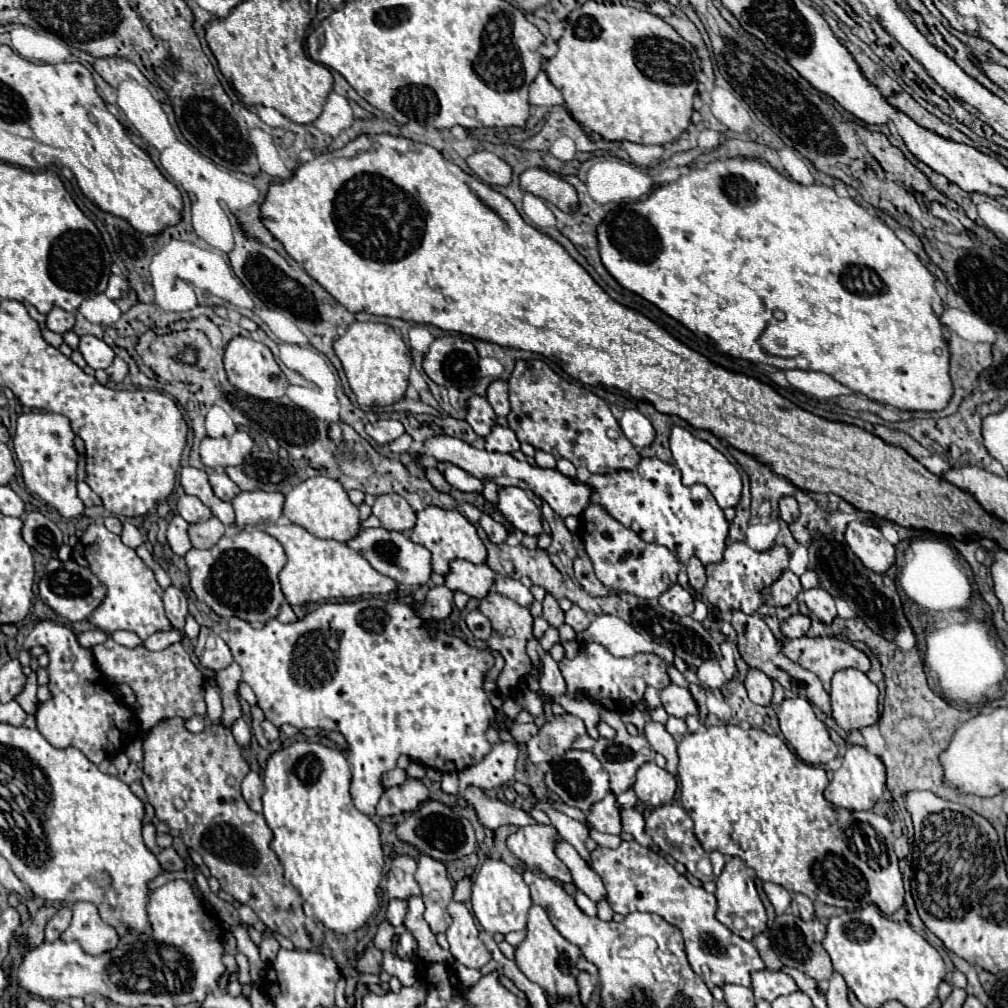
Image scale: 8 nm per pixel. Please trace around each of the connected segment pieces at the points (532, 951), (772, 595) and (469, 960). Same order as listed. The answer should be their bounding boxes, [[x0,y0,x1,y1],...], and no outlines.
[[515,905,581,1005],[763,569,803,607],[445,901,491,969]]

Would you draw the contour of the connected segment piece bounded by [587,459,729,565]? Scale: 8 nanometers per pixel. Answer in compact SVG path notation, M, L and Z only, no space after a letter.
M641 459L637 471L617 471L613 475L591 475L587 483L595 489L591 503L605 507L621 525L633 529L641 539L655 541L671 549L685 565L693 555L703 565L723 557L729 521L705 485L685 487L675 465L659 459Z

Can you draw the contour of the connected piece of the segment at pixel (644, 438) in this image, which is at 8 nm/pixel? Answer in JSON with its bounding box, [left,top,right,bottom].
[619,409,655,449]

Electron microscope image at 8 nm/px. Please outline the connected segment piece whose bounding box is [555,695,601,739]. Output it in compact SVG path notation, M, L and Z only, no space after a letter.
M563 695L563 697L555 699L555 703L559 703L567 713L573 713L573 715L581 717L583 723L585 723L585 727L587 727L589 737L591 737L591 739L599 739L597 725L599 725L599 721L601 721L601 717L599 717L599 705L597 705L595 701L583 699L583 701L579 703L579 701L573 701L573 699L569 699L567 695Z

